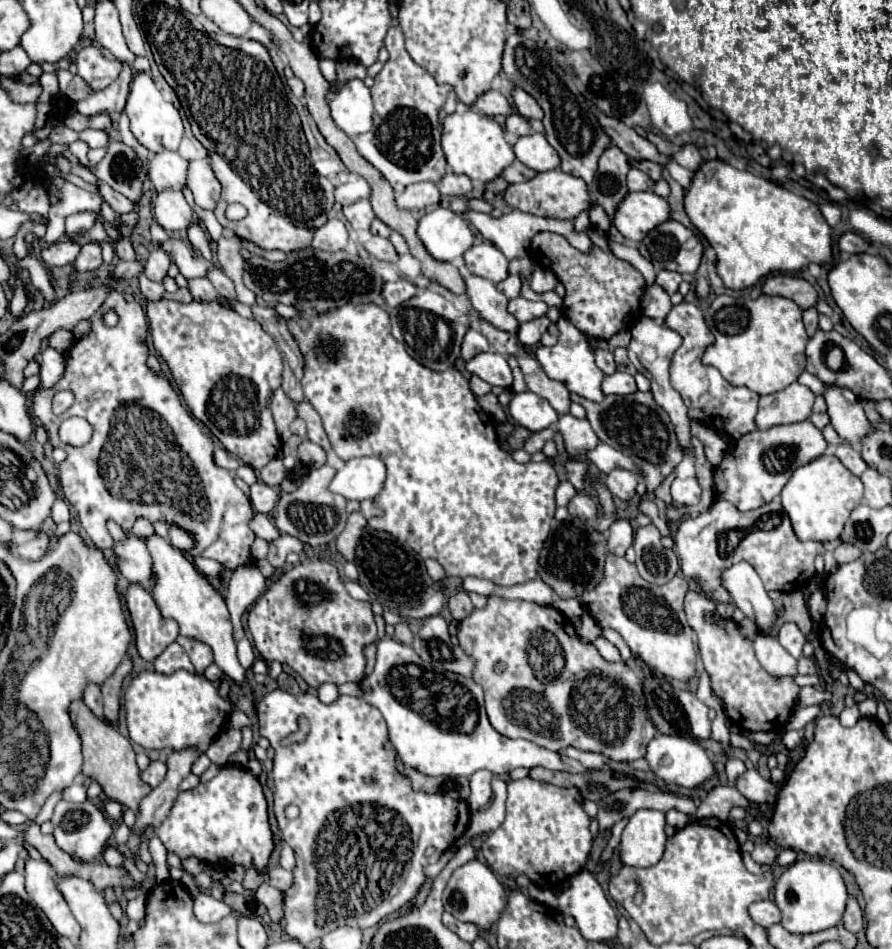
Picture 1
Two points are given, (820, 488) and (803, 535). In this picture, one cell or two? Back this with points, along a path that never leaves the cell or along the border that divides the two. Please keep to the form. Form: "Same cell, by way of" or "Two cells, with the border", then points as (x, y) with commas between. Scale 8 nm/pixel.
Same cell, by way of (804, 509)

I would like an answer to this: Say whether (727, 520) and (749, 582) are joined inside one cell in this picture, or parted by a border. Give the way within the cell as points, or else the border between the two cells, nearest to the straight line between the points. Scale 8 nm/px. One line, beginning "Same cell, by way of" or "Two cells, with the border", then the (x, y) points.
Two cells, with the border (720, 583), (720, 575), (725, 568), (731, 567), (740, 561), (747, 561), (751, 563), (759, 578), (761, 578), (763, 586), (768, 591)

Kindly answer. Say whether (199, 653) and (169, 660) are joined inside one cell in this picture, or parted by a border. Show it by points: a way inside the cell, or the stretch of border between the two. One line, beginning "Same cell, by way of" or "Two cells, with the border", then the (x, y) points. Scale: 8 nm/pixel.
Two cells, with the border (177, 641), (183, 647), (183, 650), (185, 650), (187, 656), (191, 659), (191, 662), (195, 667), (194, 673)

